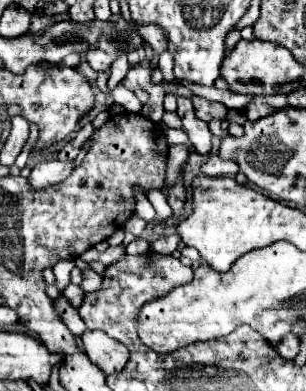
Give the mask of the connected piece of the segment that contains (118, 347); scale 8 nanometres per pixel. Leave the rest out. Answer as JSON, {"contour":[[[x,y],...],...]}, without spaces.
{"contour":[[[84,331],[82,343],[86,355],[108,375],[122,371],[130,357],[128,349],[120,341],[108,337],[104,331]]]}

